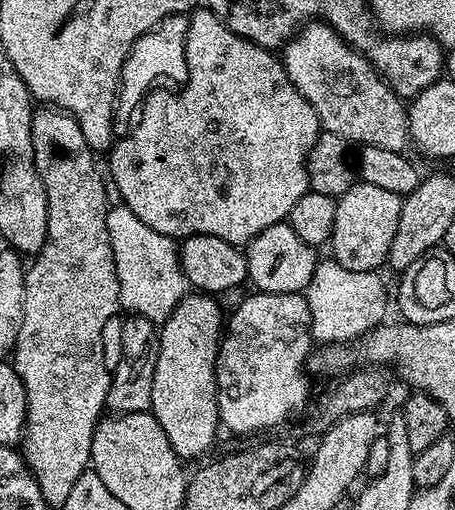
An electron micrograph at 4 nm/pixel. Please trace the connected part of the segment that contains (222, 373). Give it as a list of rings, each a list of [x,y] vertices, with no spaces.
[[[267,291],[250,294],[240,301],[239,308],[232,315],[230,312],[221,336],[219,355],[215,358],[219,422],[235,435],[251,435],[254,431],[279,427],[294,415],[302,416],[313,399],[311,383],[307,380],[308,372],[305,370],[313,351],[311,309],[306,294],[270,295]]]

